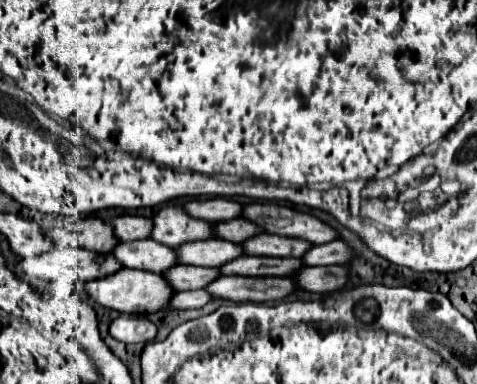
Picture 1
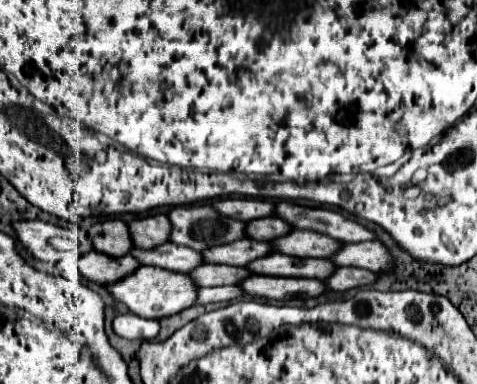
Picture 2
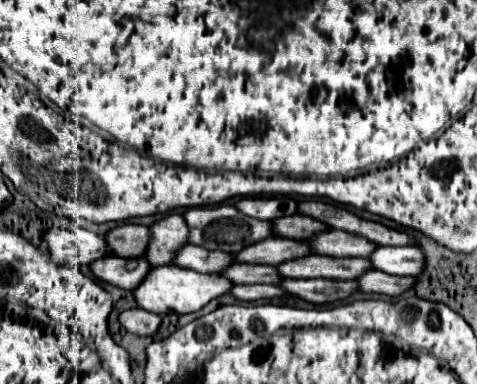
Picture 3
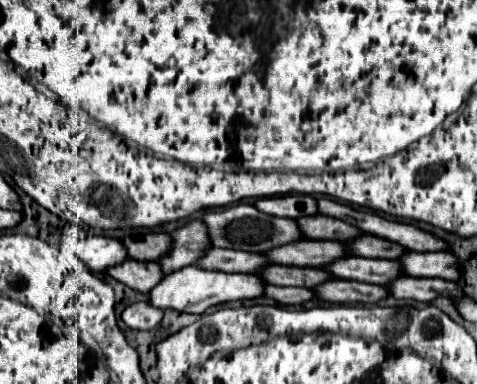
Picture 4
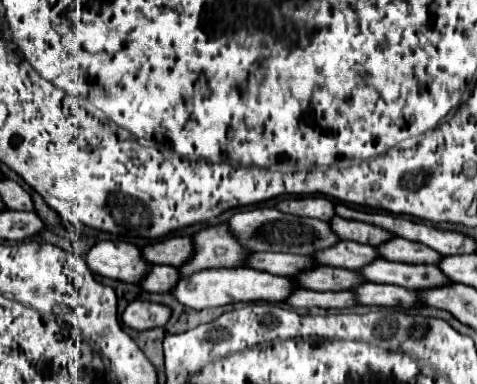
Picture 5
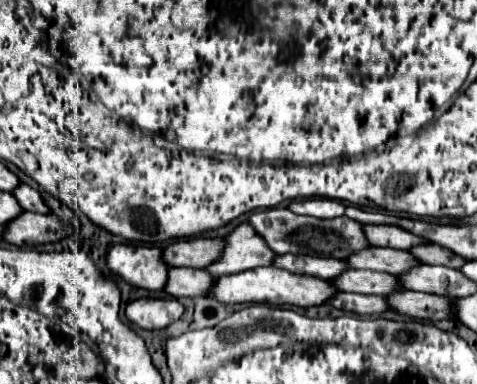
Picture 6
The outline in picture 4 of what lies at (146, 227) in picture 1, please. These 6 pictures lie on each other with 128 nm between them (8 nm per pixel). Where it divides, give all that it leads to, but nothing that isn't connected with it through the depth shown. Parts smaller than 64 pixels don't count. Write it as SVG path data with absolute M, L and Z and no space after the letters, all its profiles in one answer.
M192 220L184 228L176 230L172 234L174 246L164 260L160 260L160 266L164 274L172 274L184 266L196 264L208 248L212 248L210 238L208 238L208 228L202 220Z

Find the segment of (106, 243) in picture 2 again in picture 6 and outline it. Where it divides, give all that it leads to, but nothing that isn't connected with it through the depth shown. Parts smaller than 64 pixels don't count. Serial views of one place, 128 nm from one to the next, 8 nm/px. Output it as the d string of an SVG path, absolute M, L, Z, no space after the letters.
M194 238L194 240L178 240L164 250L164 262L168 266L194 266L206 268L216 262L224 252L222 238Z

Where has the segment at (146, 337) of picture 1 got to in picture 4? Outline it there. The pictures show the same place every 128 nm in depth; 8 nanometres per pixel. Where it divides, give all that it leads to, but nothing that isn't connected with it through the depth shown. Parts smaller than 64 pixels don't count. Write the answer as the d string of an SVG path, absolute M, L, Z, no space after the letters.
M134 302L122 312L122 320L132 330L152 330L160 324L164 312L148 302Z

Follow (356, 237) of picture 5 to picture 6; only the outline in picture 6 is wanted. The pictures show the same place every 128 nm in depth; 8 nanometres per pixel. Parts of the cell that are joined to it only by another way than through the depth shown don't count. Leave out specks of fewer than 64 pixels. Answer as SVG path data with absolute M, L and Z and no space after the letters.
M364 226L364 232L368 236L368 242L372 246L388 246L388 248L400 248L400 250L410 250L414 246L420 246L428 240L406 232L398 226Z

